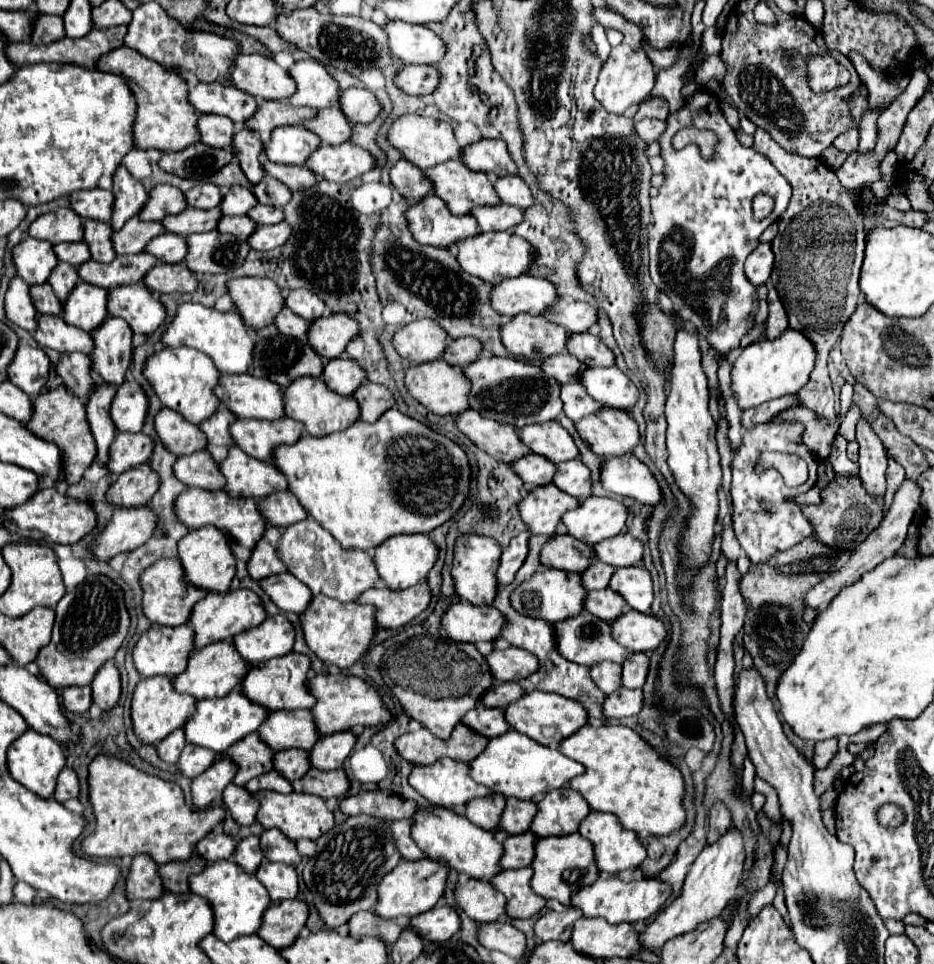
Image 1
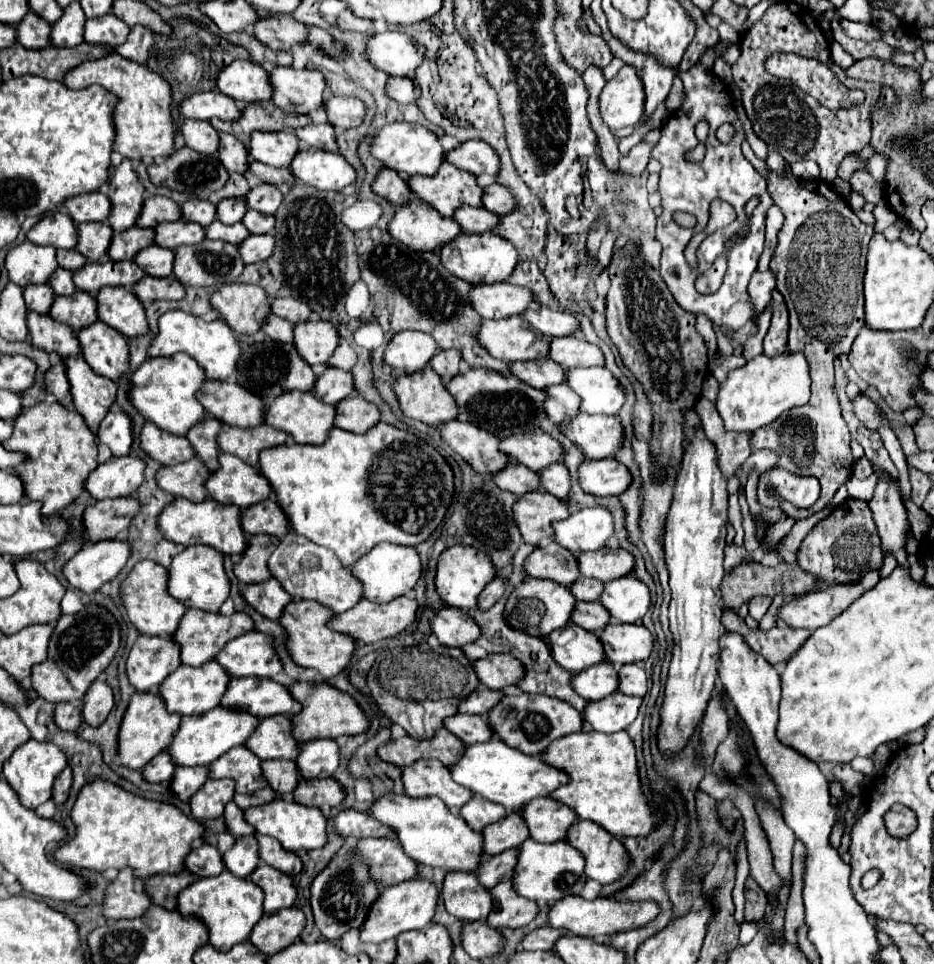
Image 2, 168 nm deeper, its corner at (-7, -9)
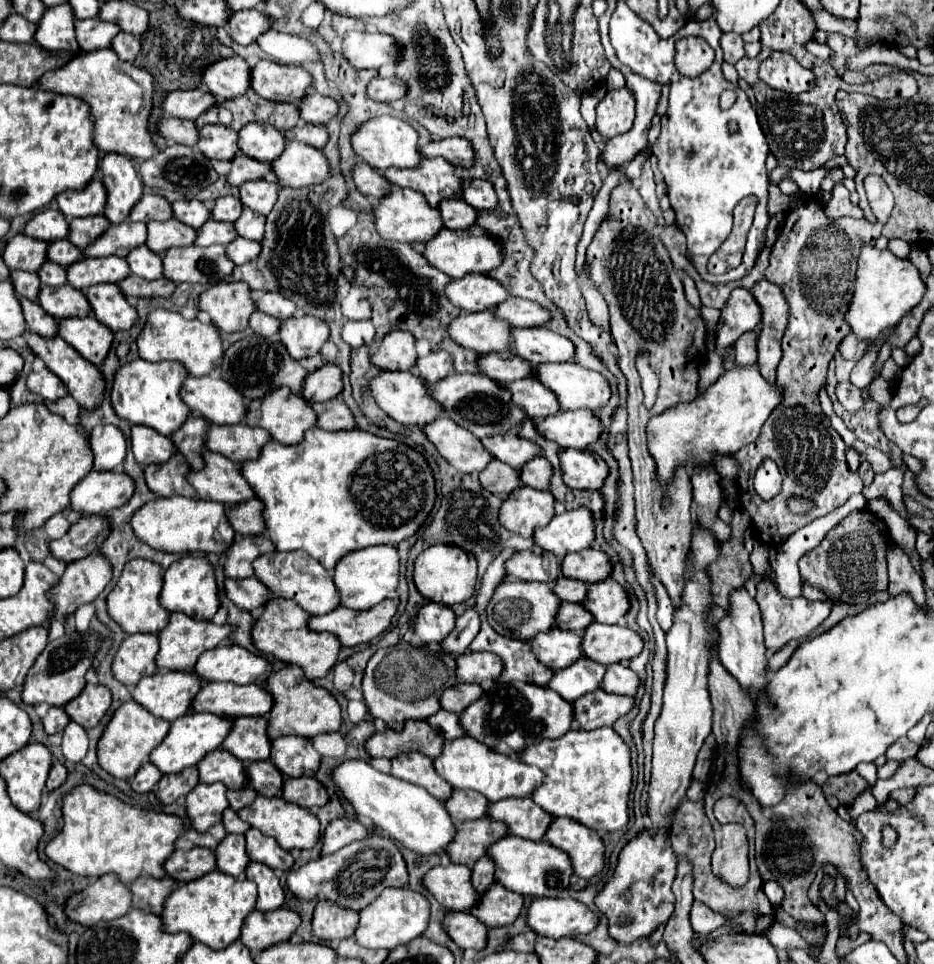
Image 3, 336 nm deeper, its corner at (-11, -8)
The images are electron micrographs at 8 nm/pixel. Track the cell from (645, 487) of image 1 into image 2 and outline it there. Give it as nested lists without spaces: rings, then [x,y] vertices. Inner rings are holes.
[[[613,457],[609,459],[593,459],[583,461],[579,465],[579,485],[585,493],[597,497],[617,497],[629,487],[631,475],[629,471],[617,463]]]

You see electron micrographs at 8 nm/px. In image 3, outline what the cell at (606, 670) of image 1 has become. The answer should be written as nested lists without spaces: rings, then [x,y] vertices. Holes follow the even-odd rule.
[[[579,658],[569,668],[555,672],[549,682],[549,688],[555,690],[567,702],[573,702],[579,696],[601,688],[605,672],[607,668],[599,666],[599,662],[591,662],[591,658]]]

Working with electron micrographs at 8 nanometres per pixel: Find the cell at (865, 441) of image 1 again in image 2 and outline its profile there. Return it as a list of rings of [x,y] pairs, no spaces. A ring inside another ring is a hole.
[[[881,479],[877,483],[869,507],[873,511],[877,533],[881,537],[883,555],[891,553],[897,559],[897,565],[909,571],[905,553],[905,535],[909,531],[909,523],[907,523],[907,511],[899,497],[899,489],[887,479]]]

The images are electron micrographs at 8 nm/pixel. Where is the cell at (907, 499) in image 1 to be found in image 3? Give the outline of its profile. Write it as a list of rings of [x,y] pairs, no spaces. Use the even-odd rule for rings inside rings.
[[[757,582],[757,604],[761,608],[761,618],[763,618],[763,626],[765,626],[765,646],[767,648],[781,648],[783,644],[787,644],[793,638],[803,638],[809,632],[813,632],[829,614],[831,608],[837,604],[835,600],[825,600],[825,602],[809,602],[805,598],[783,598],[775,592],[771,582]]]

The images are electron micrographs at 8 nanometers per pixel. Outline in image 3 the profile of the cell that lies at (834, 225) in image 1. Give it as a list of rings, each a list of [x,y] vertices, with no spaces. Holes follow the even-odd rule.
[[[813,196],[795,210],[789,210],[779,238],[773,244],[765,278],[777,284],[789,302],[789,326],[783,336],[783,358],[777,366],[777,380],[785,388],[785,398],[763,424],[759,438],[735,454],[741,464],[739,502],[749,512],[757,536],[767,544],[785,542],[795,530],[829,514],[863,488],[861,476],[847,466],[847,446],[843,438],[821,410],[819,390],[827,384],[827,368],[839,342],[851,332],[843,314],[847,312],[847,302],[851,302],[855,288],[859,250],[869,244],[875,246],[883,222],[885,218],[877,224],[849,218],[847,226],[837,226],[823,214],[823,204]],[[765,458],[771,458],[783,476],[781,492],[769,502],[761,500],[753,488],[755,472]],[[791,494],[815,500],[815,508],[801,516],[791,514],[785,506],[785,498]]]

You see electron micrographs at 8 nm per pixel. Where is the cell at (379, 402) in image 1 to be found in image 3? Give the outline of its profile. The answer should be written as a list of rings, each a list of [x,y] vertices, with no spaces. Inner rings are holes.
[[[341,396],[329,400],[329,402],[317,402],[313,404],[313,410],[317,412],[317,426],[323,430],[351,430],[357,428],[357,422],[353,418],[353,412],[345,404]]]

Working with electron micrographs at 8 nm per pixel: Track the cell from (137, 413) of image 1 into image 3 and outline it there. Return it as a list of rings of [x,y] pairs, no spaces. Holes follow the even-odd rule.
[[[99,424],[91,430],[89,442],[95,454],[93,470],[119,470],[125,460],[127,442],[123,432],[113,424]]]

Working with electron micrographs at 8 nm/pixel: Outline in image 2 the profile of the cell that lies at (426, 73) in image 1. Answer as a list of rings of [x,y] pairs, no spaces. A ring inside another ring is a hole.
[[[389,77],[385,95],[397,103],[415,103],[419,97],[419,87],[415,87],[415,81],[409,77]]]

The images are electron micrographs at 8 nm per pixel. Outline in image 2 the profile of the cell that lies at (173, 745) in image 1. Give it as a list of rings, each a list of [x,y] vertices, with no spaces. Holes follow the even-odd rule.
[[[163,751],[159,755],[155,755],[141,771],[143,779],[149,783],[163,783],[169,781],[173,777],[175,765],[171,763],[171,759],[167,759],[167,755],[163,755]]]

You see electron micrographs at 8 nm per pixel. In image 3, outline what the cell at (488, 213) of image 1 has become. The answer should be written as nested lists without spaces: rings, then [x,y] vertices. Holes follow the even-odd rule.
[[[451,198],[451,200],[443,200],[439,204],[439,212],[443,216],[443,224],[451,230],[463,230],[467,226],[475,224],[477,218],[477,210],[473,206],[467,206],[467,202]]]

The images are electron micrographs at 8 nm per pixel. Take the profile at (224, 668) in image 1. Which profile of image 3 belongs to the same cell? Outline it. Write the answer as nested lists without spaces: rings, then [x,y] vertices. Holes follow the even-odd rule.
[[[161,670],[153,676],[141,678],[131,696],[151,714],[173,722],[175,718],[191,712],[195,694],[203,688],[203,684],[205,680],[195,672]]]

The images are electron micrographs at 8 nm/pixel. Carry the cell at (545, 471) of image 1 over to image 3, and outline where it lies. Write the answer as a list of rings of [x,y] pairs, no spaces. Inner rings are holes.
[[[491,460],[489,466],[479,474],[479,480],[481,486],[493,494],[511,494],[517,488],[521,488],[519,470],[499,460]]]

